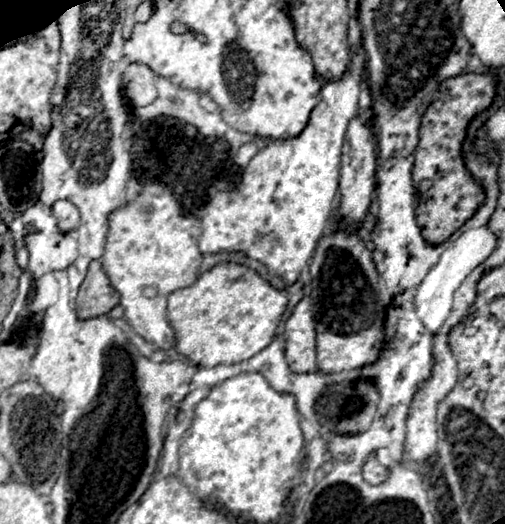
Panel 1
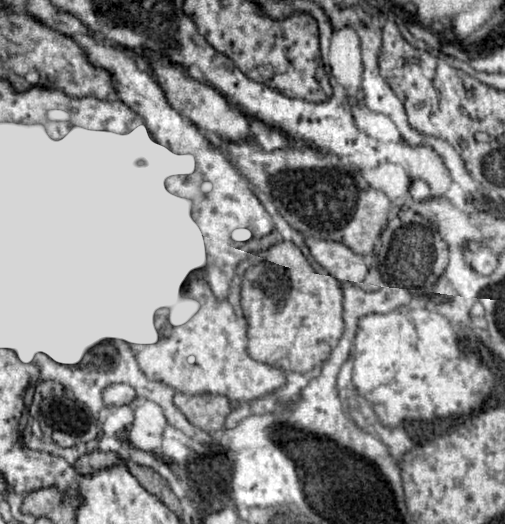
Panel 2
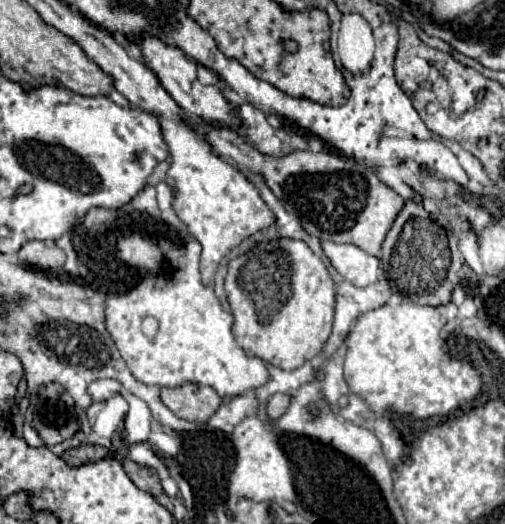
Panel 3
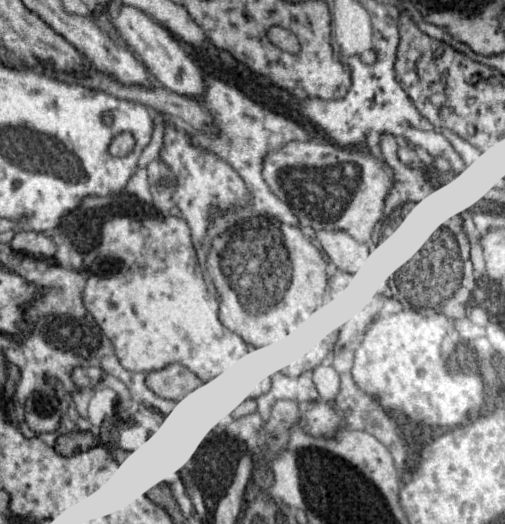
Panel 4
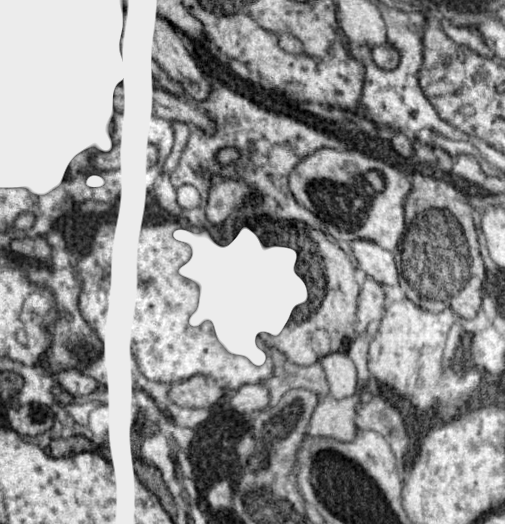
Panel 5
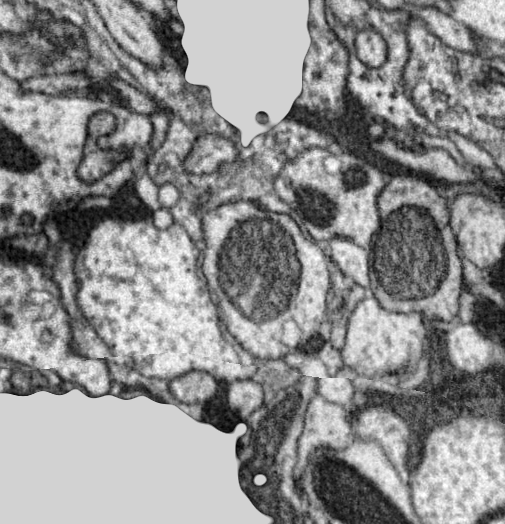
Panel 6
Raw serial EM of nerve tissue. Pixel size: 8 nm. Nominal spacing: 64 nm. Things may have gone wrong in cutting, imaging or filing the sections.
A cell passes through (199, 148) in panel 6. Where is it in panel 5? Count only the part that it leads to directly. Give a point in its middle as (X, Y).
(225, 155)

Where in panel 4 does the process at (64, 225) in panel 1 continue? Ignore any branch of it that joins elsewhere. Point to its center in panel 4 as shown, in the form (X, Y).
(83, 377)

